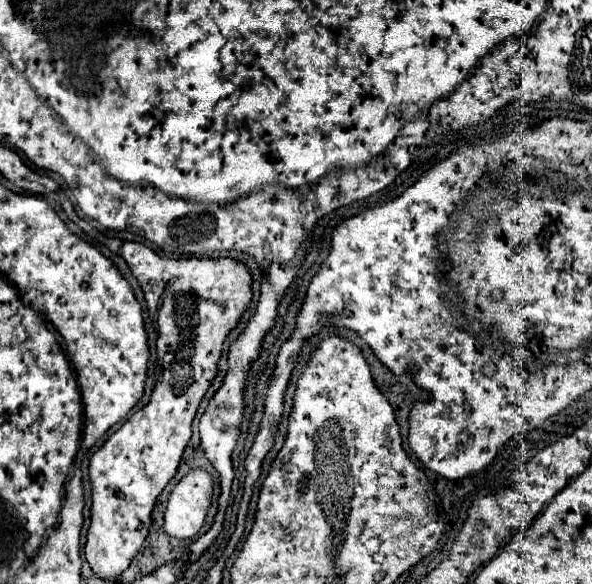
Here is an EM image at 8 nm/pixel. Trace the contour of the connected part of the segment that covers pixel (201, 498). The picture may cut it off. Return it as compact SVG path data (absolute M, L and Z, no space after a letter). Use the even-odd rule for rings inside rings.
M193 468L171 490L163 530L175 540L193 540L201 534L213 498L213 476Z

